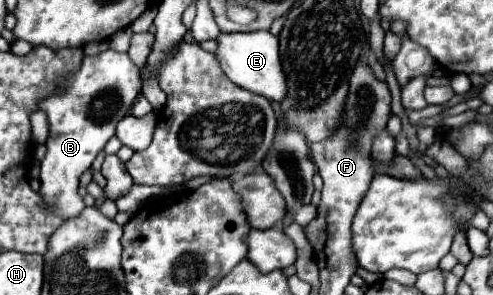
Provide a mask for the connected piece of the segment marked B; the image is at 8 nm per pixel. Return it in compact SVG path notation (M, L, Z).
M105 50L99 56L85 56L81 70L69 76L61 94L43 100L41 110L49 120L47 156L41 162L41 188L39 194L49 212L61 218L79 216L85 202L79 194L79 178L91 168L99 150L115 136L117 122L127 114L129 106L141 92L141 70L129 60L127 54Z

